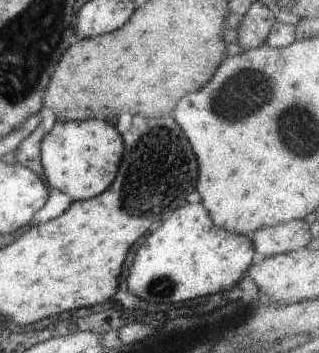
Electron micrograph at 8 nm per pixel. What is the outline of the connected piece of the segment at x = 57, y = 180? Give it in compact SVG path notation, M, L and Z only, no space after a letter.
M98 119L57 122L40 145L45 183L67 194L73 201L99 196L115 180L125 151L121 136L111 124Z

